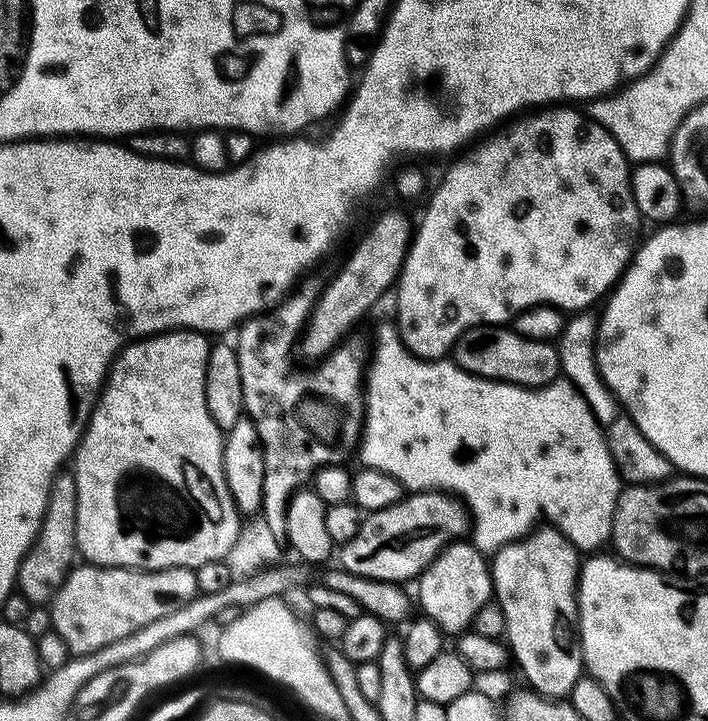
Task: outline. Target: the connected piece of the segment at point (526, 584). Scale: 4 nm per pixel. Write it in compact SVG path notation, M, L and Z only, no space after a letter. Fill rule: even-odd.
M551 526L537 527L523 540L505 544L490 560L494 600L504 612L506 644L511 657L520 666L523 676L529 683L527 685L548 699L563 699L571 695L572 688L584 674L583 656L578 639L578 605L576 602L579 565L579 551L557 528ZM551 584L564 584L560 588L564 596L551 596L548 593L548 587Z

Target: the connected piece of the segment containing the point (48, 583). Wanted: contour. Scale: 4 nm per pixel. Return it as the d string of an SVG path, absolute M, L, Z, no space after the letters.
M61 474L56 477L46 502L44 517L40 523L40 533L32 547L24 555L20 572L16 576L18 590L32 605L47 605L64 585L64 579L74 567L78 549L76 546L76 519L78 518L78 486L75 475Z

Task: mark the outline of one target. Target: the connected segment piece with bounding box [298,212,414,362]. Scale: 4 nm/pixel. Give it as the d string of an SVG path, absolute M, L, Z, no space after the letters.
M384 212L372 224L372 229L360 240L360 245L348 256L348 261L340 268L340 273L319 293L312 305L312 314L304 325L298 340L298 352L310 362L319 361L336 348L351 333L351 328L379 302L384 291L395 285L400 269L404 267L404 257L414 235L414 224L400 212Z

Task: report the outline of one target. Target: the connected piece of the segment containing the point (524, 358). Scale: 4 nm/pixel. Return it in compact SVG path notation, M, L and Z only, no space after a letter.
M481 326L472 328L468 332L463 332L456 340L454 349L455 363L461 368L466 369L471 376L483 375L486 380L503 381L505 384L520 384L522 378L516 372L544 372L544 378L540 376L528 376L522 380L525 388L543 388L546 381L551 382L561 375L559 354L557 345L546 340L531 340L528 337L520 336L519 333L513 331L508 326Z

